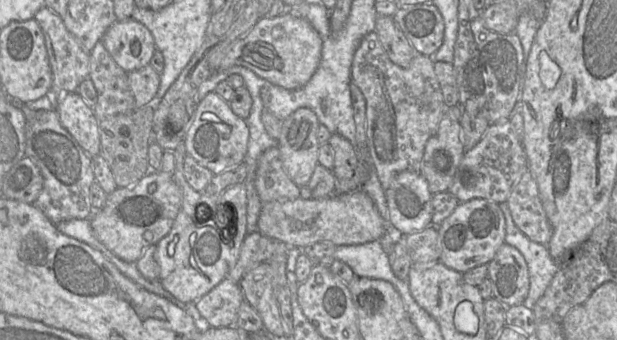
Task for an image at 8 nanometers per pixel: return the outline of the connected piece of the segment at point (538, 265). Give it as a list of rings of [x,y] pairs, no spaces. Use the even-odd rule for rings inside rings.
[[[507,202],[498,204],[505,216],[505,243],[518,249],[527,263],[529,292],[523,304],[532,309],[549,286],[559,262],[552,258],[547,246],[530,240],[521,232],[512,219]]]

